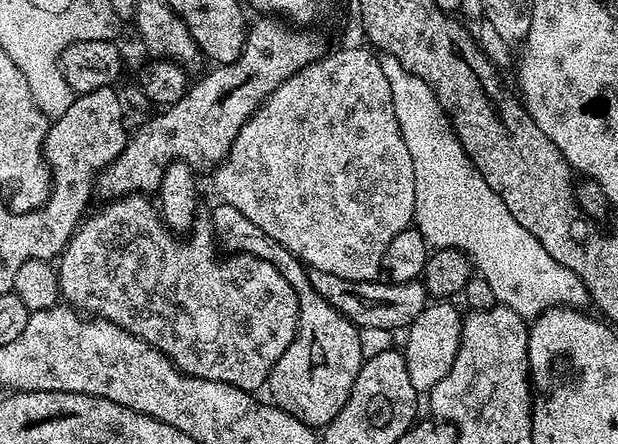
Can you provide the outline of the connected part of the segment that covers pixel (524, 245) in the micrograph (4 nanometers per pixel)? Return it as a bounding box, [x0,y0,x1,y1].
[380,57,589,319]

